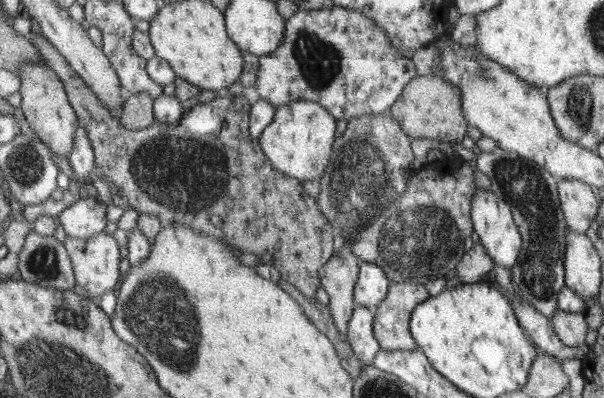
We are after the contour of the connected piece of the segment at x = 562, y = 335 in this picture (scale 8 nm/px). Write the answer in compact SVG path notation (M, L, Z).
M558 310L549 320L552 324L552 329L556 332L556 336L566 346L583 347L585 345L584 337L588 333L588 328L583 318L584 316L581 313Z

